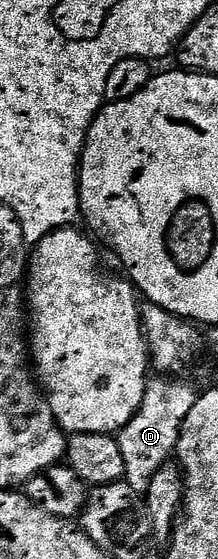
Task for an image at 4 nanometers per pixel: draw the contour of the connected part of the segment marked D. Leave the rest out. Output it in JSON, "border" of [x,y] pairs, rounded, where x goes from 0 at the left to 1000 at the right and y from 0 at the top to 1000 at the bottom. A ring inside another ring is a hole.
{"border":[[[844,678],[702,680],[656,710],[656,726],[532,778],[560,809],[573,860],[651,886],[674,884],[720,843],[803,812],[835,757],[872,742],[908,708],[904,698],[890,699],[872,687],[826,680]]]}

